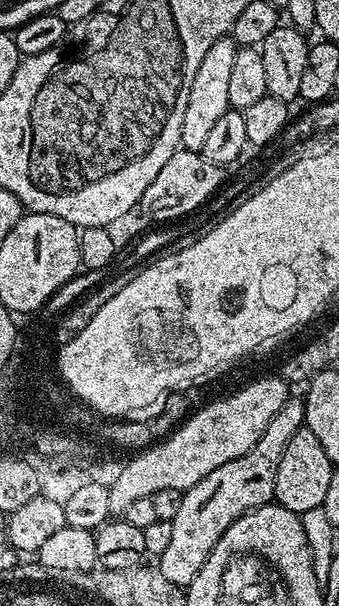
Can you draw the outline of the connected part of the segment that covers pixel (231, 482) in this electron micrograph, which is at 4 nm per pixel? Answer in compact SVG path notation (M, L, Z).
M289 398L282 410L270 422L268 429L258 438L258 442L249 452L218 466L218 470L210 470L206 478L202 478L194 486L185 488L179 497L180 505L176 513L170 516L170 542L166 550L158 558L158 567L162 575L173 586L187 586L194 582L198 570L210 558L214 546L230 530L230 526L242 514L263 504L273 503L276 495L276 479L278 478L278 462L282 462L282 454L286 450L290 438L298 429L305 427L304 401L300 398Z

